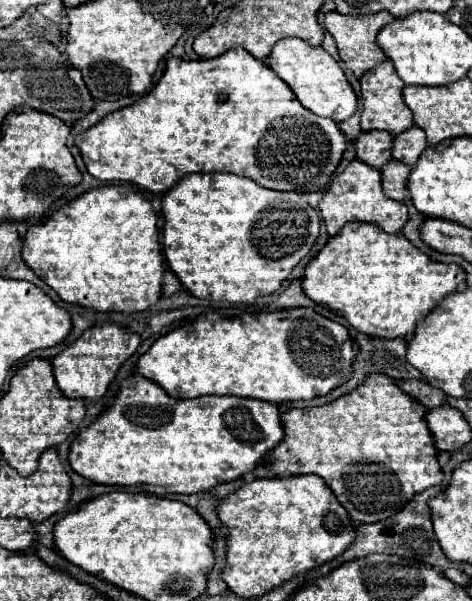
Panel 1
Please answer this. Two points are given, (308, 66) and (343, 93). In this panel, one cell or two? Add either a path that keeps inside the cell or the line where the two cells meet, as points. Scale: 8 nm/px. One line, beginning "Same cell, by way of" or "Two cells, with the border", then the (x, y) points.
Same cell, by way of (315, 77)

